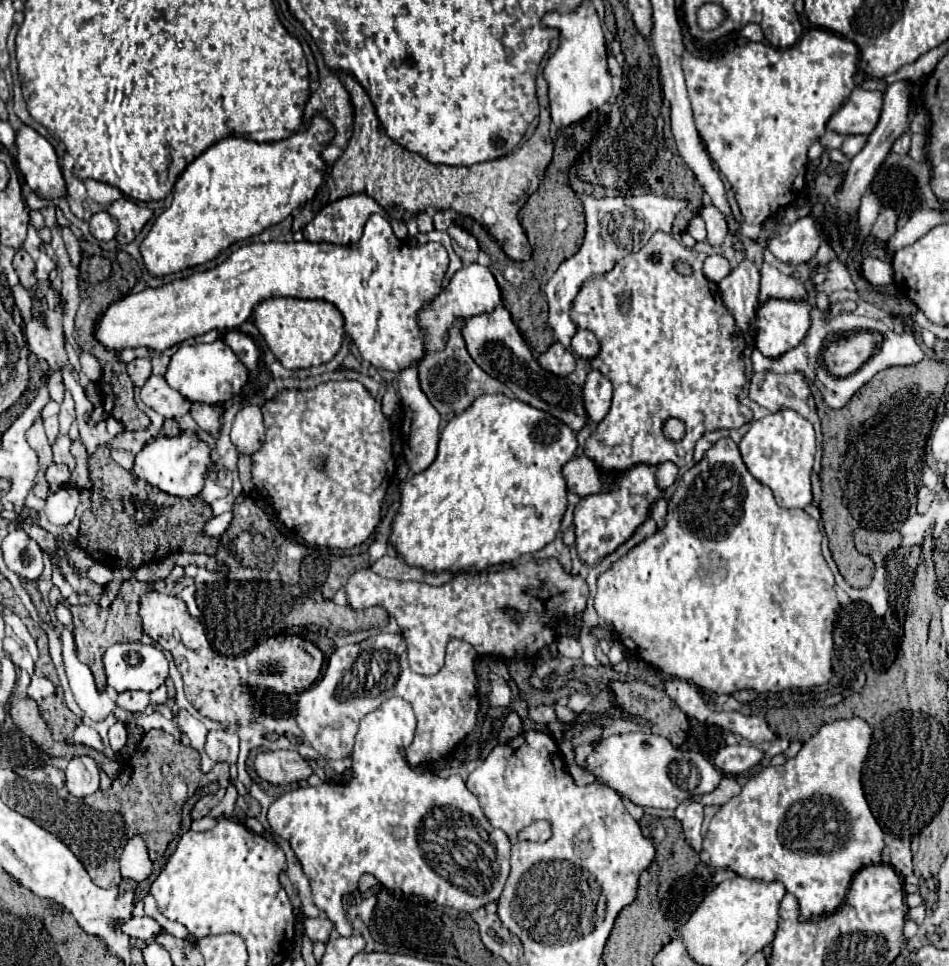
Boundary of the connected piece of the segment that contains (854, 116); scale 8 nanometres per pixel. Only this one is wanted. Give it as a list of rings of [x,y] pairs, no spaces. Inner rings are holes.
[[[854,89],[850,99],[832,115],[828,131],[838,135],[870,135],[878,123],[882,109],[882,93]]]

